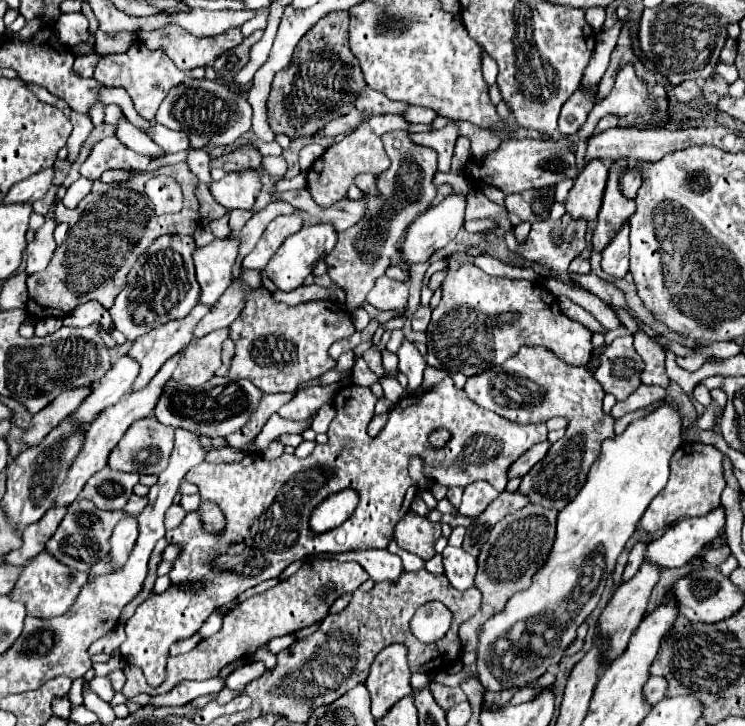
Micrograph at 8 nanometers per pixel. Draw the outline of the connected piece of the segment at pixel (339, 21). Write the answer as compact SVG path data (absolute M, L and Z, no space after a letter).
M347 11L327 13L321 21L317 21L317 25L313 25L313 29L309 33L305 33L305 37L301 39L301 43L297 45L297 49L293 53L291 63L275 75L273 85L271 85L271 93L267 99L267 117L269 117L269 127L273 131L283 133L291 139L307 139L307 137L313 137L319 129L323 129L329 121L333 121L333 117L341 117L345 111L351 111L355 107L357 95L363 89L367 89L367 85L365 85L365 77L363 77L357 61L353 61L349 65L341 59L341 55L351 55L349 51L343 53L343 45L349 45L349 15L347 15Z

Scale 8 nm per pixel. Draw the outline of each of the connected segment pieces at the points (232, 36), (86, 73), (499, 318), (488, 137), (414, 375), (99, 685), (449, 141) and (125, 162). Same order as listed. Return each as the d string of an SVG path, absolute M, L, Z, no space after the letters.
M169 25L157 31L141 31L139 41L147 49L161 49L165 51L177 69L181 71L191 71L195 67L211 65L221 53L237 47L243 41L243 35L239 29L229 29L223 35L201 39L193 37L181 27Z
M99 53L79 55L79 57L75 59L75 65L73 65L75 73L79 73L81 77L91 77L91 75L93 75L93 69L95 69L97 61L101 61L101 57L103 57L103 55L99 55Z
M451 253L447 259L447 275L441 283L441 303L433 311L431 323L427 327L427 363L435 369L453 373L463 373L465 377L483 373L485 369L493 369L493 365L503 365L517 349L521 347L547 347L555 357L561 357L567 365L581 367L587 365L593 345L591 345L591 333L577 321L563 315L559 309L559 301L549 293L543 285L531 283L525 279L513 281L507 277L491 277L471 261L461 263L461 259L475 259L469 253Z
M455 121L455 125L459 127L459 135L471 139L471 153L473 153L475 165L479 165L483 161L483 157L489 155L489 151L495 151L499 148L501 139L495 137L491 131L481 129L469 121Z
M405 341L403 347L399 349L399 369L401 373L405 373L408 379L408 385L405 388L407 394L411 394L423 381L423 371L427 367L423 355L415 349L415 345L411 341Z
M95 677L95 679L91 681L91 691L97 693L99 697L103 697L105 701L111 701L111 697L115 695L109 677Z
M453 121L439 131L413 133L411 139L419 145L427 145L427 147L433 147L437 151L439 171L447 173L451 169L451 157L453 157L453 147L455 147L455 139L457 139L457 127L453 125Z
M109 137L93 147L79 173L87 179L99 179L101 173L107 169L147 169L153 160L151 157L133 153L117 137Z

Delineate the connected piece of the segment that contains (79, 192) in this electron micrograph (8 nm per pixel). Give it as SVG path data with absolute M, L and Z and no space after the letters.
M83 177L77 179L77 181L67 189L67 193L65 193L65 197L63 197L63 203L65 203L67 207L71 207L71 209L77 207L77 203L91 193L93 183L95 183L95 181L89 181L89 183L83 181Z

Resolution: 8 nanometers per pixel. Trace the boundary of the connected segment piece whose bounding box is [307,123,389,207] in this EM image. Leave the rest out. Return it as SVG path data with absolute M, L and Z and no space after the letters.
M365 123L359 129L355 129L353 133L345 135L343 141L329 145L327 151L309 167L307 191L311 193L311 197L317 205L331 207L337 201L347 197L347 191L359 173L371 173L371 175L379 177L387 167L389 167L389 157L383 149L381 137L375 135L371 131L371 127Z

